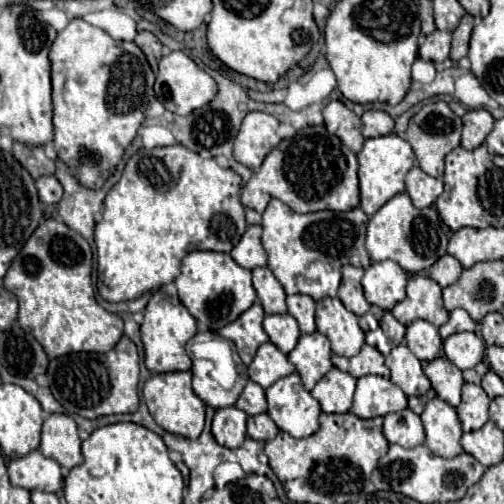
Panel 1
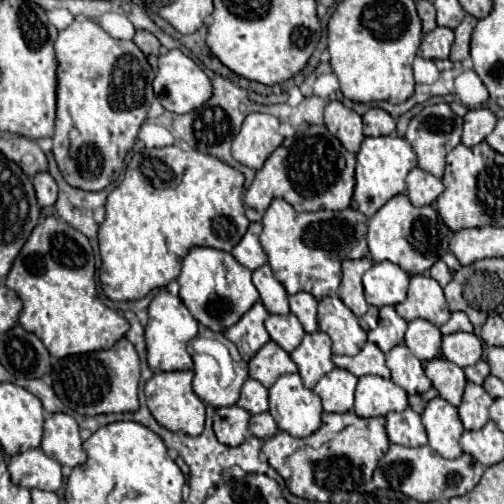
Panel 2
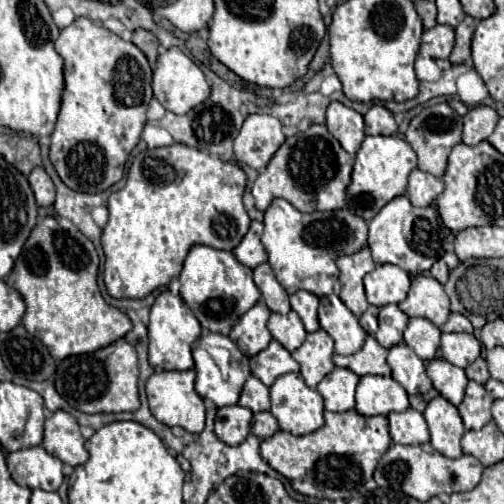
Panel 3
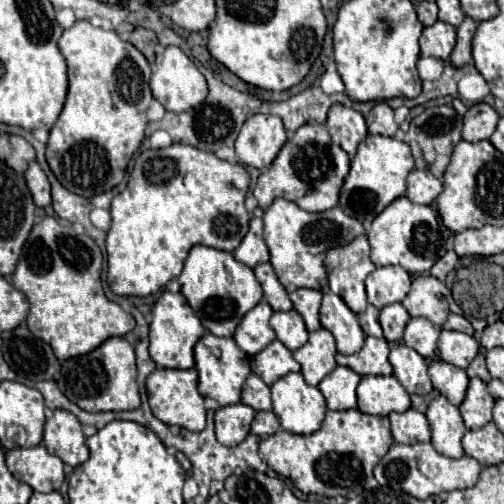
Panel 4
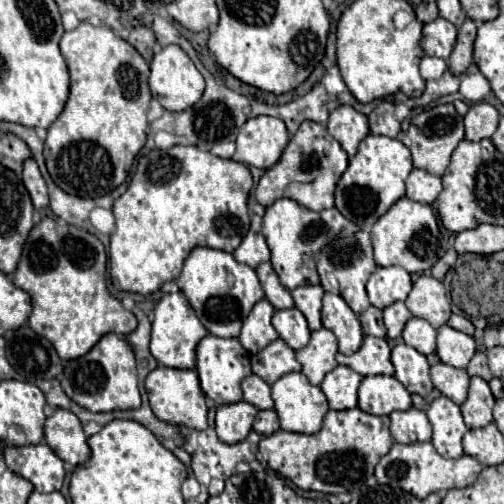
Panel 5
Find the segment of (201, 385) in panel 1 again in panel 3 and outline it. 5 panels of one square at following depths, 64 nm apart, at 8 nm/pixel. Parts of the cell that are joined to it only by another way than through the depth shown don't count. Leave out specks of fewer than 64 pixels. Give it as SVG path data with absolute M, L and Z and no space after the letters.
M204 332L204 336L200 338L200 342L206 342L208 346L222 346L230 352L230 372L228 372L228 378L224 378L220 374L220 368L216 366L216 362L212 360L212 356L198 348L198 344L192 346L192 356L194 356L194 370L196 370L196 392L202 396L202 398L210 398L216 406L232 406L232 404L238 404L238 398L240 398L240 392L242 392L242 386L246 382L246 378L250 376L250 366L248 366L248 358L240 352L240 348L228 338L228 336L222 336L222 334L214 334L214 332Z

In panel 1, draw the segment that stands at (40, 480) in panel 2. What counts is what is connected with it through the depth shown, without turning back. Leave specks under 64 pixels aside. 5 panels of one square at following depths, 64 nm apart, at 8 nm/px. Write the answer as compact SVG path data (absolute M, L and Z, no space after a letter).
M32 450L26 456L12 458L8 464L8 476L14 486L26 490L44 490L56 492L62 486L60 464L46 458L40 450Z

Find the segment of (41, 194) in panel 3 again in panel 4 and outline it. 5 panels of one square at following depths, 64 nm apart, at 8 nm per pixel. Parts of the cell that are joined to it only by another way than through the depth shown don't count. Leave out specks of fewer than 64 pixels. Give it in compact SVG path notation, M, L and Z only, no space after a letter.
M38 162L28 164L28 170L26 170L24 178L26 178L26 184L32 192L34 204L38 208L46 208L50 204L50 182L48 182L46 174L42 172L42 168L38 166Z

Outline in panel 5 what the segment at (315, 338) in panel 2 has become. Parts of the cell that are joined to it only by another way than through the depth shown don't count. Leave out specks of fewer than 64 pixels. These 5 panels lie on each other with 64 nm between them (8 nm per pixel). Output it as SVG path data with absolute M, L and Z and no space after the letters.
M328 328L312 332L312 340L308 342L308 346L296 352L296 358L302 364L302 372L314 386L318 386L324 380L324 376L338 366L334 358L336 352L338 340L334 332L330 332Z

